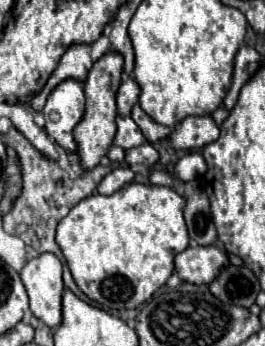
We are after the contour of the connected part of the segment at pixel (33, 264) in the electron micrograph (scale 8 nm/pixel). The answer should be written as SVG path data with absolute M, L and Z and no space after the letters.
M42 253L30 259L20 271L30 297L30 309L48 327L62 323L62 263L54 253Z

